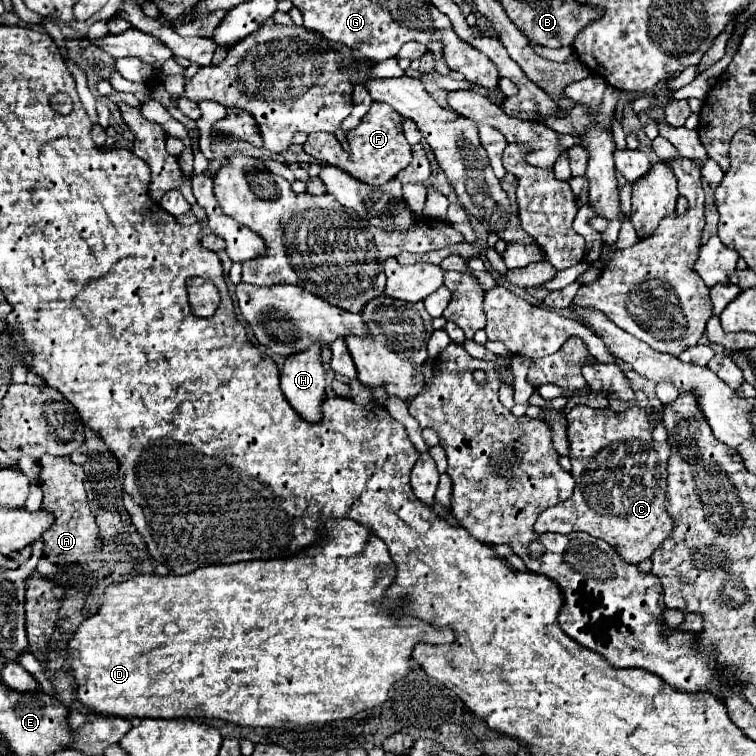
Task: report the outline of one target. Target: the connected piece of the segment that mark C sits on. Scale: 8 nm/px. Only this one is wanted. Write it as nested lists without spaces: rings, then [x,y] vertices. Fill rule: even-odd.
[[[574,406],[568,412],[568,442],[570,442],[570,474],[576,480],[570,500],[544,510],[534,530],[542,532],[586,532],[606,540],[622,560],[638,564],[672,532],[672,518],[664,514],[664,486],[670,446],[652,440],[648,414],[632,406],[624,412],[594,410]]]

